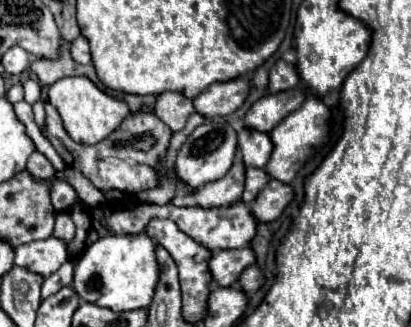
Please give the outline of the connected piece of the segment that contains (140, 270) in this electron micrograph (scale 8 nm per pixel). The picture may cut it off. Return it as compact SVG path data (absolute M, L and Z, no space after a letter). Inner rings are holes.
M145 233L139 235L105 235L97 239L75 263L75 275L73 275L73 289L83 301L89 301L93 305L111 309L111 311L133 311L133 309L147 309L149 301L153 299L153 289L157 285L157 259L155 259L155 245L145 237Z

